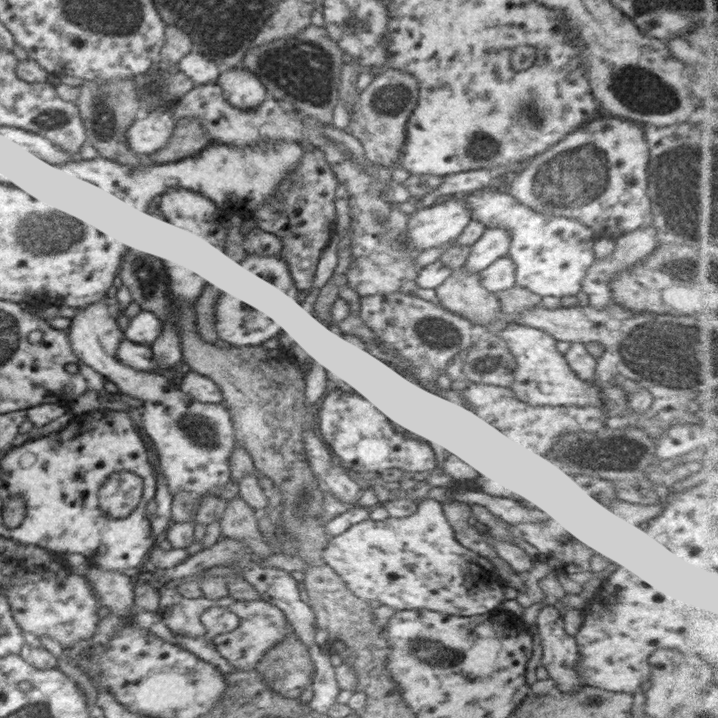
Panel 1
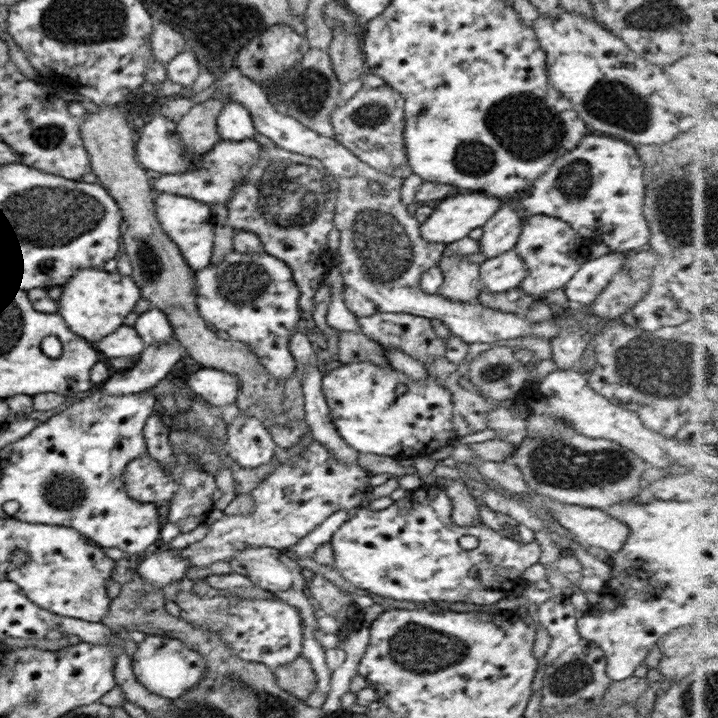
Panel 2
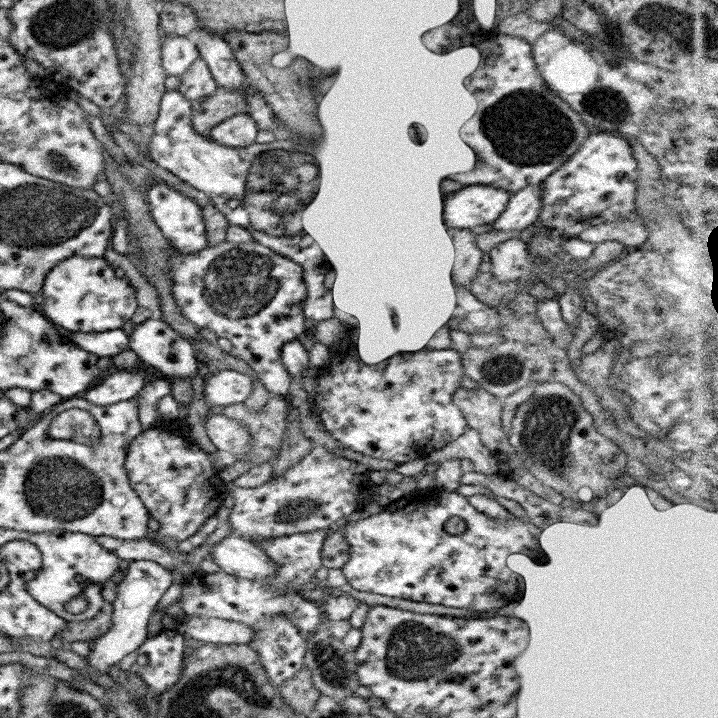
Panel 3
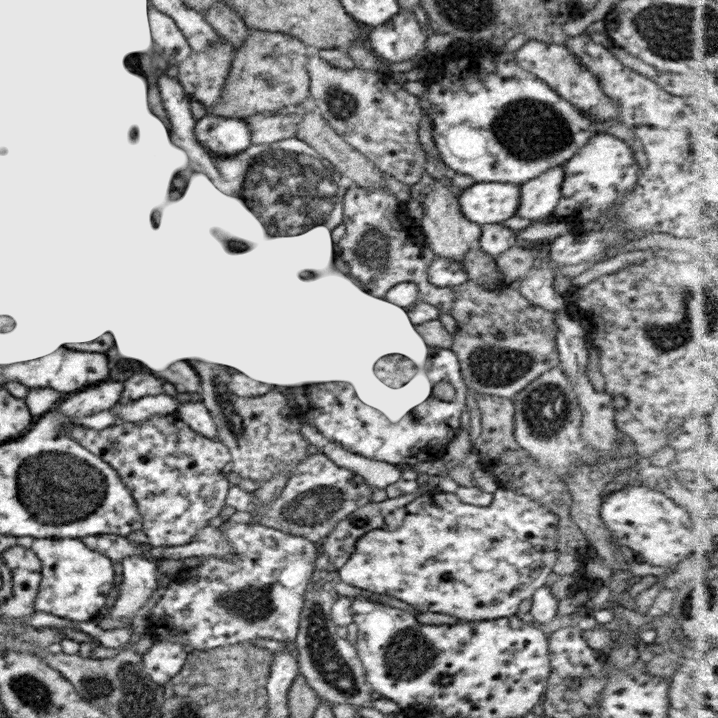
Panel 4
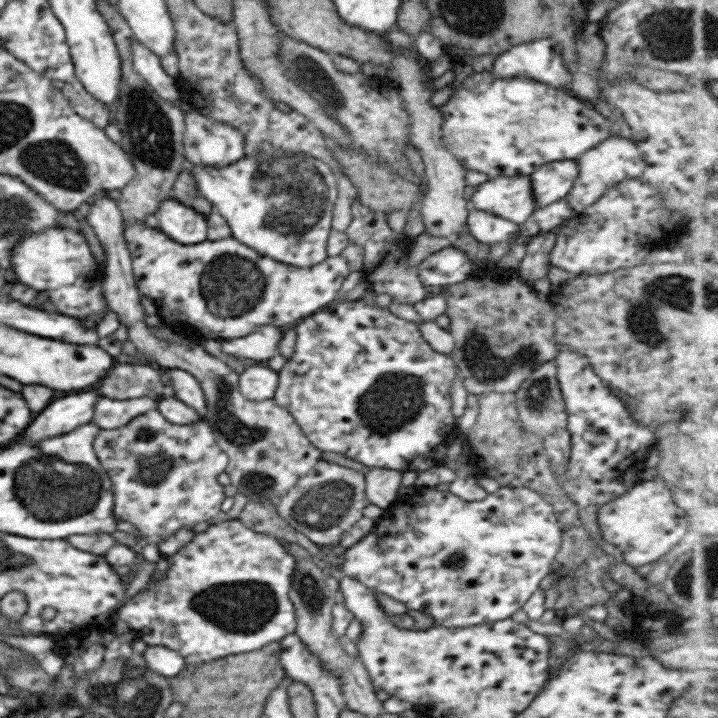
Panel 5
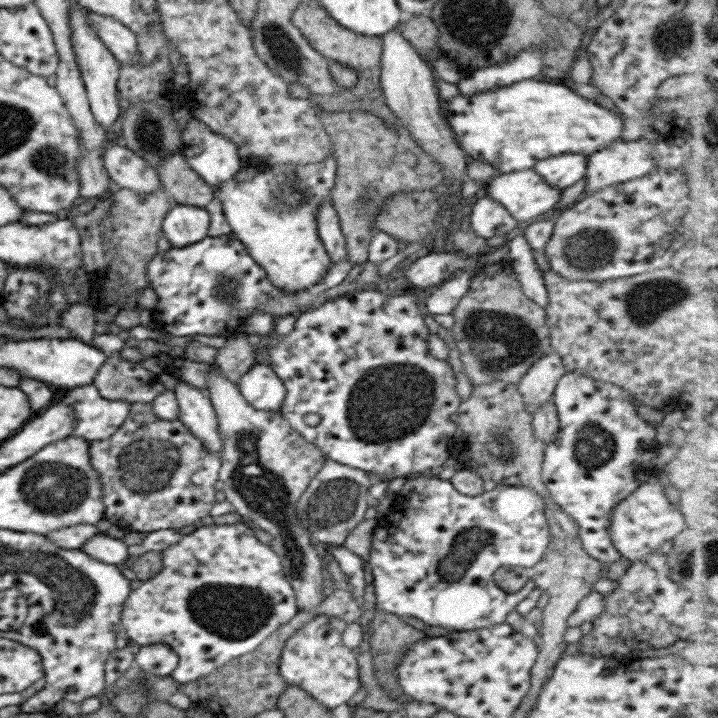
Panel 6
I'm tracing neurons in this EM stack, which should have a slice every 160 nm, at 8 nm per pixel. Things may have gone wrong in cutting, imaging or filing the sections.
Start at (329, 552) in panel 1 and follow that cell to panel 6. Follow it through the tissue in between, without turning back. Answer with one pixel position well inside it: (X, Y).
(434, 556)

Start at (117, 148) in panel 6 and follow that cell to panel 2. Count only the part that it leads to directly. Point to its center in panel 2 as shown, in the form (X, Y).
(38, 127)

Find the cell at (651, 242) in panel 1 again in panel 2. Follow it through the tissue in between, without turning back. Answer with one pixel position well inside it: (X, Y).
(584, 287)

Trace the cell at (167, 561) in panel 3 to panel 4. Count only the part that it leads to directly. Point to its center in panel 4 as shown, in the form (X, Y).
(117, 548)

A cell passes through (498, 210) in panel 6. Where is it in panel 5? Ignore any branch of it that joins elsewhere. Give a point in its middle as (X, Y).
(488, 229)

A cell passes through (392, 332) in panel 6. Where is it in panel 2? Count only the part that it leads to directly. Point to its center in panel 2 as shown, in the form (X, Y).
(372, 418)

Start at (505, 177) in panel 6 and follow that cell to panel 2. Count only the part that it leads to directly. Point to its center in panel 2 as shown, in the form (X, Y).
(453, 219)

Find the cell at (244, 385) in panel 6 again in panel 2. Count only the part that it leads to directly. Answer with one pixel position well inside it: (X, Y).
(216, 387)

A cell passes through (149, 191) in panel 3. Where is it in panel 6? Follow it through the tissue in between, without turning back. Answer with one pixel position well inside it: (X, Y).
(182, 226)

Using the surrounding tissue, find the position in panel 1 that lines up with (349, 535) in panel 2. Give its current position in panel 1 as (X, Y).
(343, 546)

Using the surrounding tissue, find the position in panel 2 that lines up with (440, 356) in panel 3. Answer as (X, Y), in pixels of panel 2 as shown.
(440, 356)

